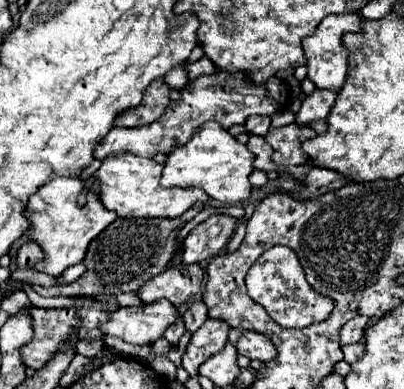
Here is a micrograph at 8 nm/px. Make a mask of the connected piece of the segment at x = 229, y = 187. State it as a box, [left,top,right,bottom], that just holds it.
[160,121,252,203]

